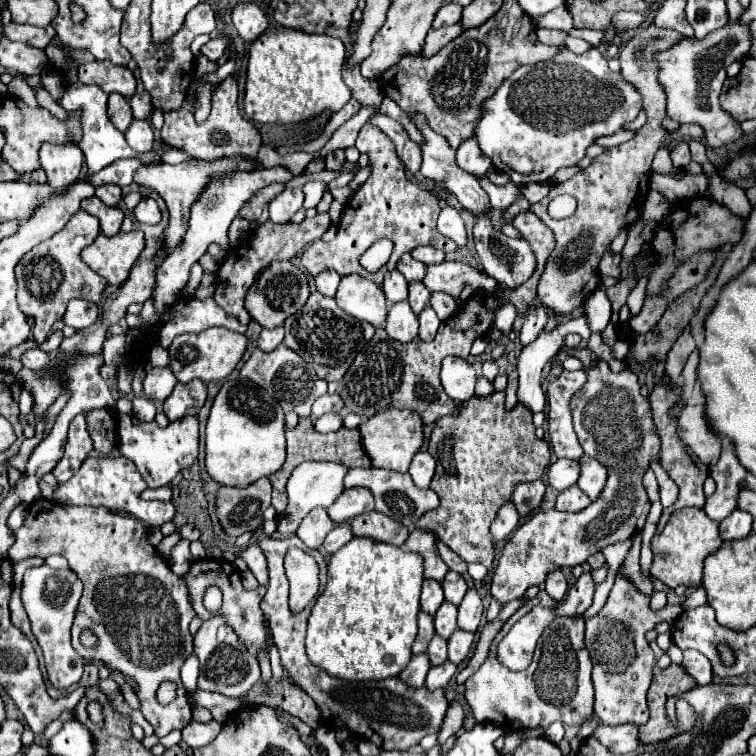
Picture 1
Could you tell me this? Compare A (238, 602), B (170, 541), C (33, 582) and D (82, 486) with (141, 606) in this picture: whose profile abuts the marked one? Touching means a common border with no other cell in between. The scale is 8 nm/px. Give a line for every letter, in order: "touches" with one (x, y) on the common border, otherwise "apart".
A: touches (188, 595)
B: touches (158, 551)
C: touches (81, 594)
D: touches (105, 507)

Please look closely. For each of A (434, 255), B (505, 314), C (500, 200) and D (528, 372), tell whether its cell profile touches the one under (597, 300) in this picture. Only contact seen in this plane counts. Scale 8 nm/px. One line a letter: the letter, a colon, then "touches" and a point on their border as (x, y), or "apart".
A: apart
B: apart
C: apart
D: touches (587, 323)

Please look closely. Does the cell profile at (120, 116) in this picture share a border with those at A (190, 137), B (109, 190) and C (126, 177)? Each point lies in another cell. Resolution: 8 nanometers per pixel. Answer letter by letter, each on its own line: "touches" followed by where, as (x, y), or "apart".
A: apart
B: apart
C: apart

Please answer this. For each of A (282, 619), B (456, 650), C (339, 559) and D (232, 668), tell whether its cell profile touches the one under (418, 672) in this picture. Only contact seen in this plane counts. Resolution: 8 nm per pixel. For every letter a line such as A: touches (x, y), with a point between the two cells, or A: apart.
A: touches (408, 685)
B: apart
C: touches (405, 666)
D: apart

